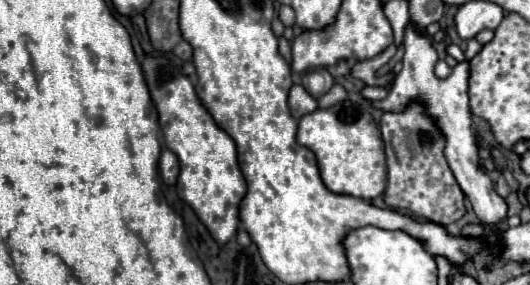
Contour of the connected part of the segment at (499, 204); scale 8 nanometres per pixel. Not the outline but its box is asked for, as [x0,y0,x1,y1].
[372,24,508,224]

